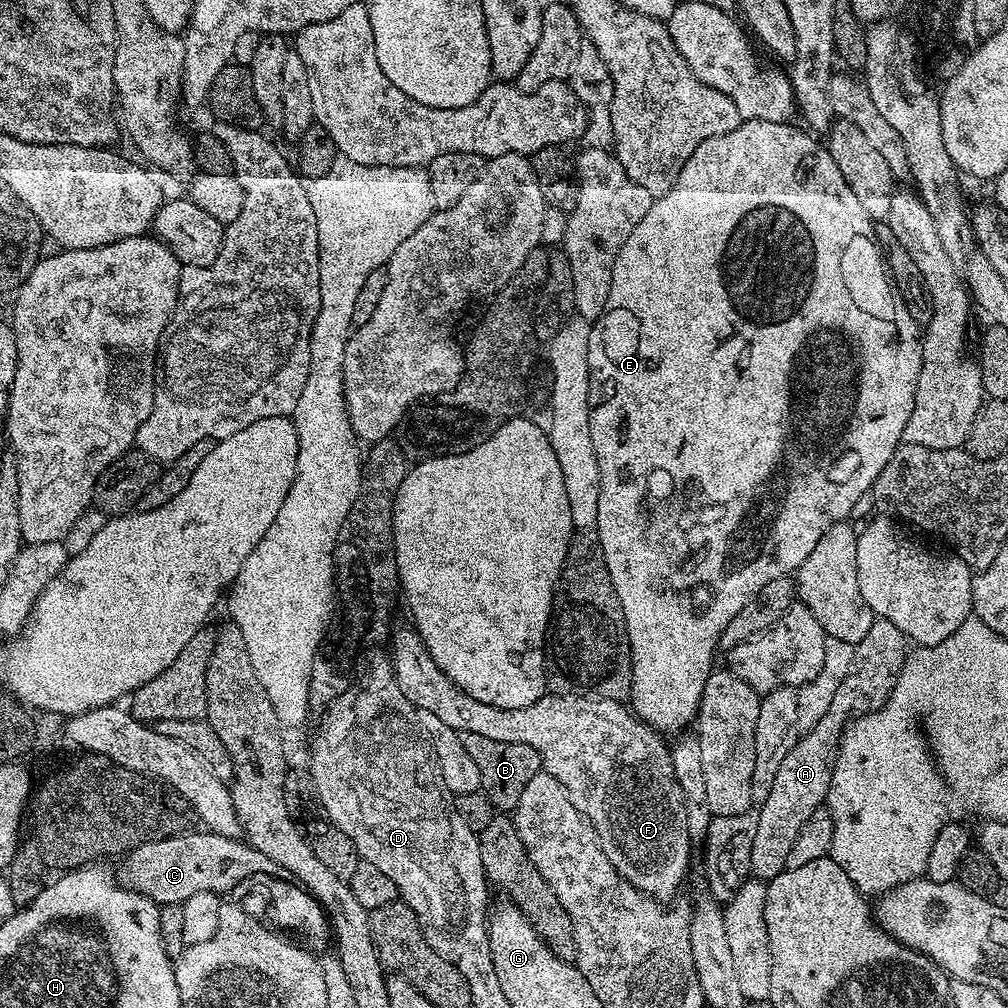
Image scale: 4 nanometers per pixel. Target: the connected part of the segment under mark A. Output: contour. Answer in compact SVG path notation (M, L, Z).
M876 618L866 638L854 645L852 667L841 675L839 686L832 692L830 706L826 706L826 714L822 714L816 725L807 729L796 741L794 750L786 754L782 766L778 766L778 774L774 774L774 786L770 786L766 802L758 805L758 830L754 833L754 846L750 846L750 872L755 879L767 882L784 872L786 858L802 826L810 814L814 814L814 810L821 808L828 799L845 728L855 717L877 712L897 691L906 655L904 644L906 637L898 626L894 626L894 622Z

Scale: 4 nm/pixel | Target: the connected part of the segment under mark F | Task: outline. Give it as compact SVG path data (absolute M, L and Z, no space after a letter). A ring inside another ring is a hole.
M397 627L391 633L390 645L392 644L392 648L390 647L390 659L392 669L396 675L396 681L398 682L398 690L402 690L402 694L406 694L408 701L421 713L438 717L441 722L446 722L446 726L450 726L456 732L482 734L486 738L494 738L494 742L518 742L526 746L534 746L534 750L538 750L538 754L540 755L540 763L543 771L549 772L554 778L558 778L558 782L566 790L570 802L574 802L576 809L594 826L594 830L600 839L602 850L606 854L606 858L610 858L614 870L618 870L618 874L622 874L622 878L626 878L626 882L633 884L639 892L645 892L647 896L651 896L652 899L661 902L671 901L668 899L684 884L684 875L688 872L688 858L692 854L694 842L688 837L688 815L686 814L686 806L684 805L684 791L674 774L669 745L667 743L664 745L665 737L657 732L655 728L644 723L639 716L635 715L627 703L619 700L601 700L598 696L554 696L545 694L538 702L534 702L530 706L522 706L518 710L506 710L498 706L486 706L486 702L478 702L478 698L470 698L470 694L466 694L466 690L459 688L440 669L438 662L434 662L434 658L430 658L430 654L426 650L426 646L422 642L422 638L415 627L407 627Z

